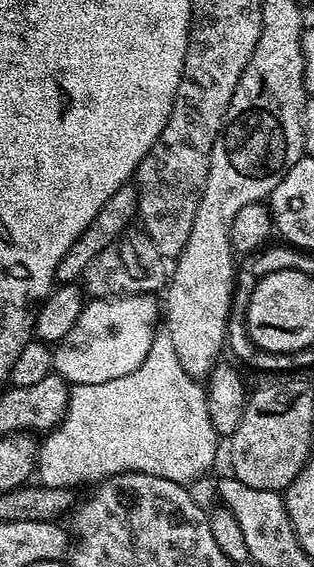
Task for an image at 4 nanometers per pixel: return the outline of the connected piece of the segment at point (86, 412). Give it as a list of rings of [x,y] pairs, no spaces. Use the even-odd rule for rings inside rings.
[[[158,335],[155,336],[144,363],[140,363],[140,367],[136,367],[136,371],[132,371],[132,375],[124,375],[120,379],[108,379],[108,383],[70,385],[70,402],[66,408],[64,419],[58,424],[57,429],[50,430],[49,433],[41,438],[38,448],[36,477],[41,484],[48,487],[60,487],[61,489],[79,487],[78,485],[84,484],[85,481],[97,483],[106,477],[120,475],[121,473],[147,473],[148,475],[163,477],[164,479],[191,483],[190,481],[204,476],[213,467],[214,460],[218,457],[218,444],[220,444],[220,438],[216,427],[212,427],[212,419],[208,415],[205,388],[195,378],[190,377],[188,371],[184,371],[184,367],[180,365],[180,359],[176,357],[176,350],[172,347],[172,339],[165,335]]]

